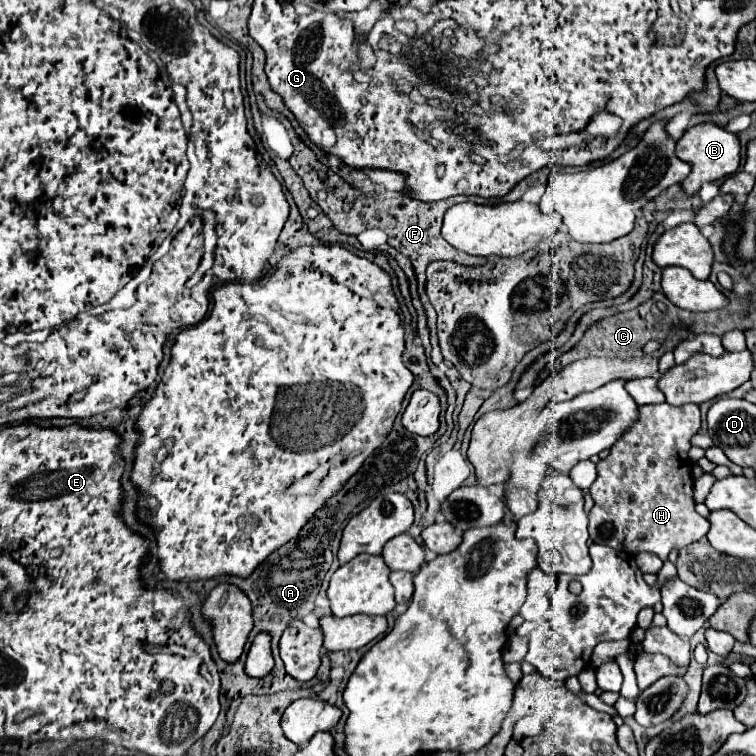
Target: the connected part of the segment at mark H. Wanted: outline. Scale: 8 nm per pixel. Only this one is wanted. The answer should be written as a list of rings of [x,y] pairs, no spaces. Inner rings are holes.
[[[669,403],[645,405],[639,411],[639,421],[611,447],[609,455],[597,463],[597,479],[589,493],[595,501],[589,513],[589,535],[591,541],[629,551],[631,555],[649,551],[667,561],[673,549],[681,549],[697,539],[705,537],[709,531],[709,521],[695,511],[693,503],[693,461],[687,451],[691,449],[691,437],[701,429],[699,405],[673,407]]]

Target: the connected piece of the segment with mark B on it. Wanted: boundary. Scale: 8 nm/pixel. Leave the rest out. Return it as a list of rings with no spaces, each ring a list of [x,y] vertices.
[[[703,123],[697,127],[691,127],[683,133],[683,137],[677,141],[677,157],[685,163],[691,165],[691,173],[689,177],[681,183],[681,191],[687,197],[693,197],[699,193],[703,183],[711,183],[711,181],[719,181],[725,179],[727,175],[733,175],[739,167],[739,139],[737,135],[721,129],[715,123]]]

